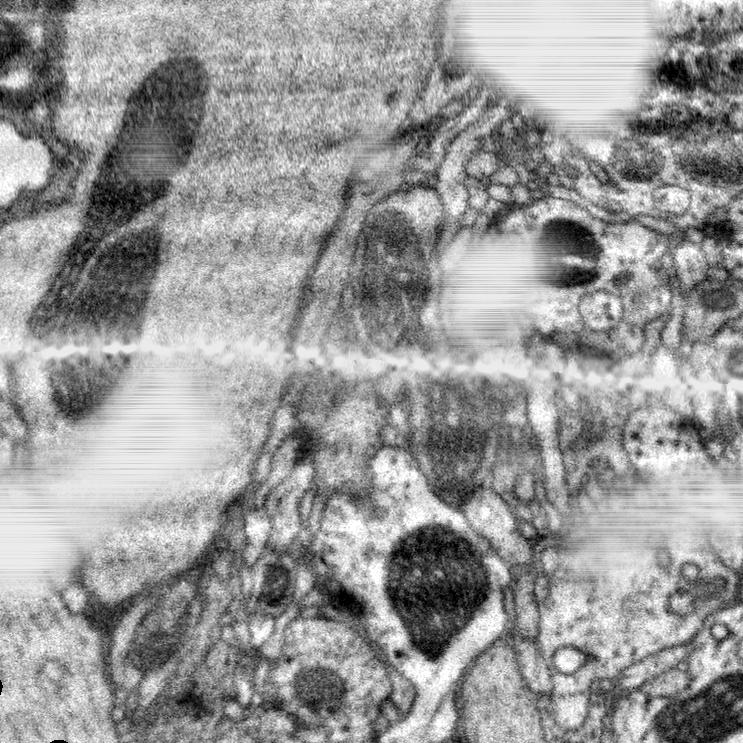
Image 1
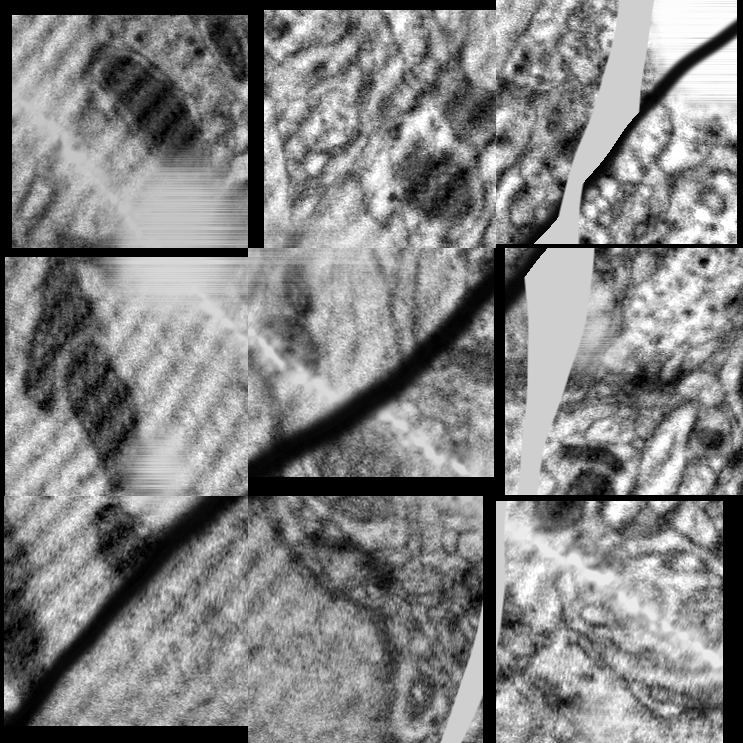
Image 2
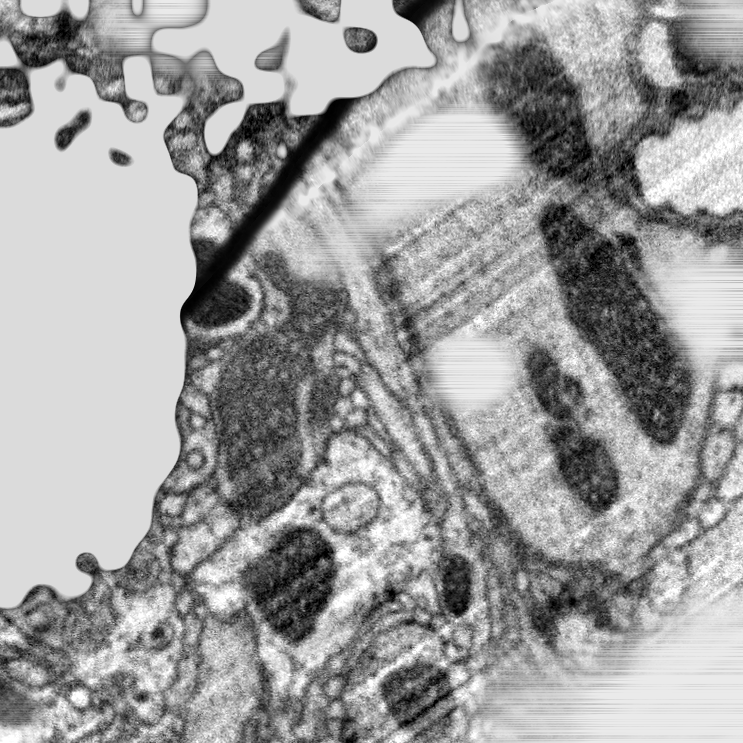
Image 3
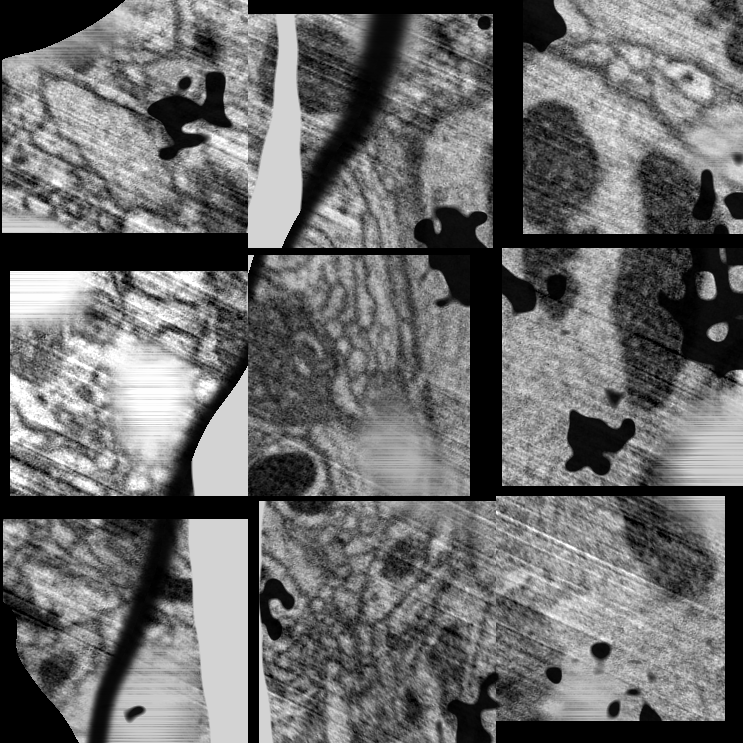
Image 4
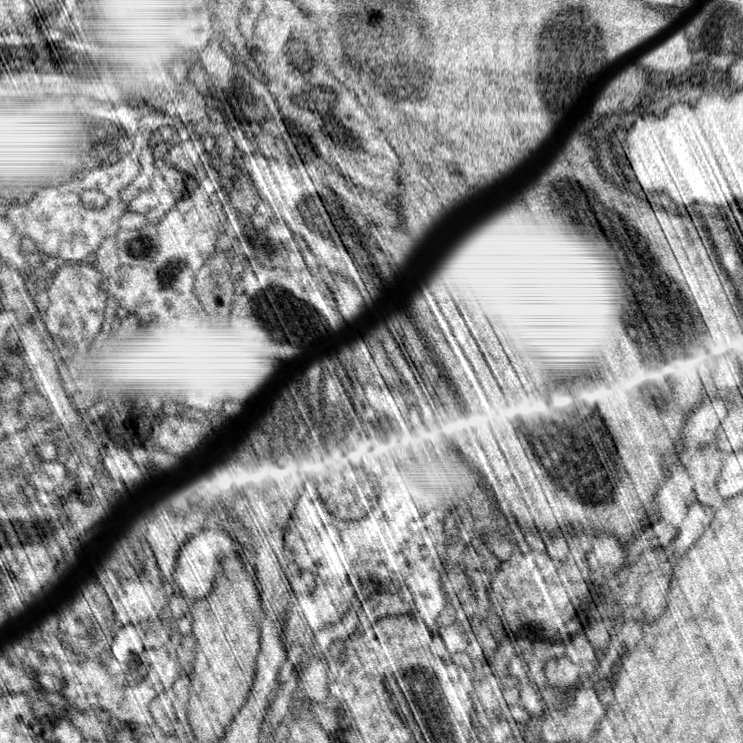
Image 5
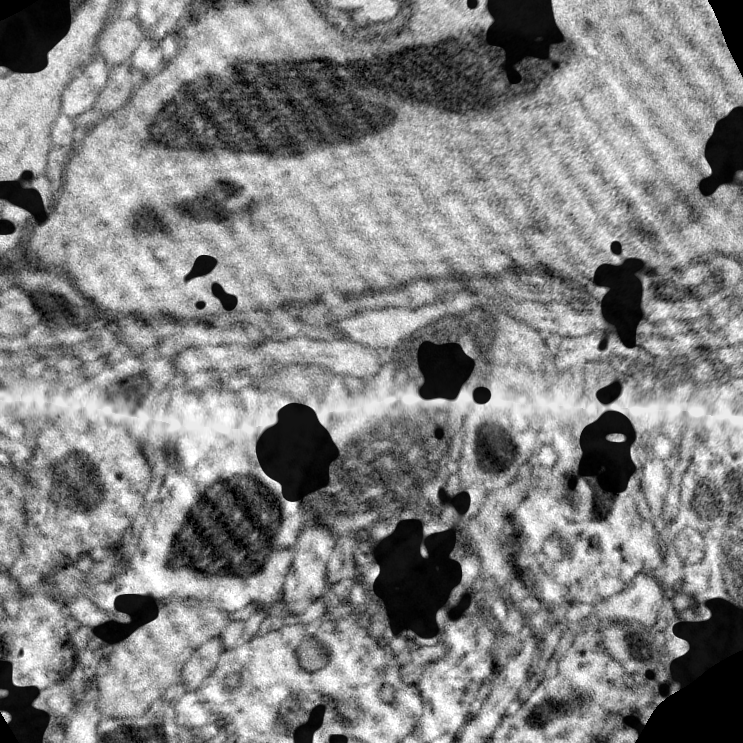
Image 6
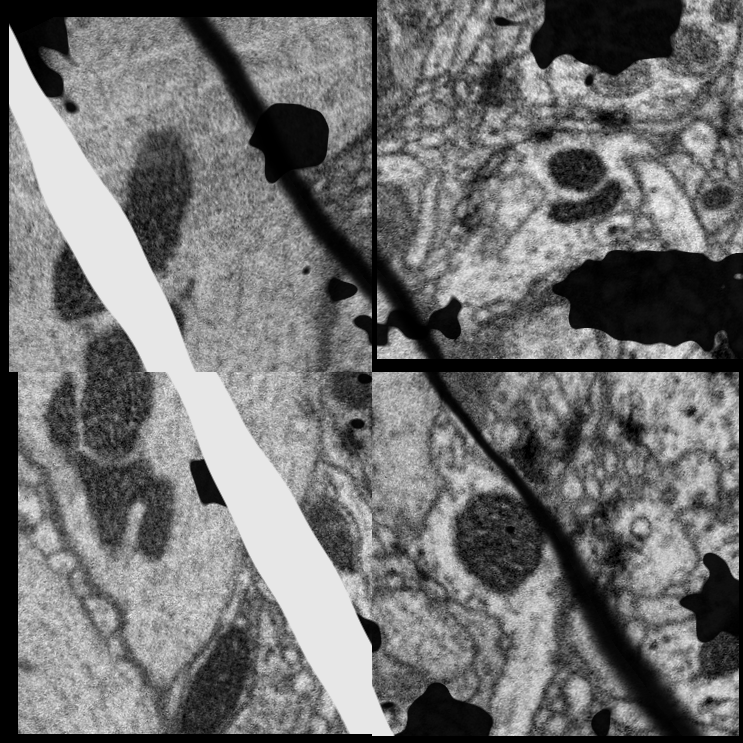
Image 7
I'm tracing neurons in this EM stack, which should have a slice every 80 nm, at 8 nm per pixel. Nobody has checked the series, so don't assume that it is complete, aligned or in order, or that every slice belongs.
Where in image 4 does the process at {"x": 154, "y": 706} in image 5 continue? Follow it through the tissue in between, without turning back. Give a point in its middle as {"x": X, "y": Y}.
{"x": 47, "y": 138}

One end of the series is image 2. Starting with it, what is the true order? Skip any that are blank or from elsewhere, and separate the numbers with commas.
2, 7, 1, 6, 3, 4, 5

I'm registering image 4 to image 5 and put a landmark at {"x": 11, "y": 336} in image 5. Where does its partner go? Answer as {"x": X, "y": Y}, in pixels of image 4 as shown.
{"x": 48, "y": 629}

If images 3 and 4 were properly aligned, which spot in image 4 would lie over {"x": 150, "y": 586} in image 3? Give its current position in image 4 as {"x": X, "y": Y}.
{"x": 99, "y": 293}

